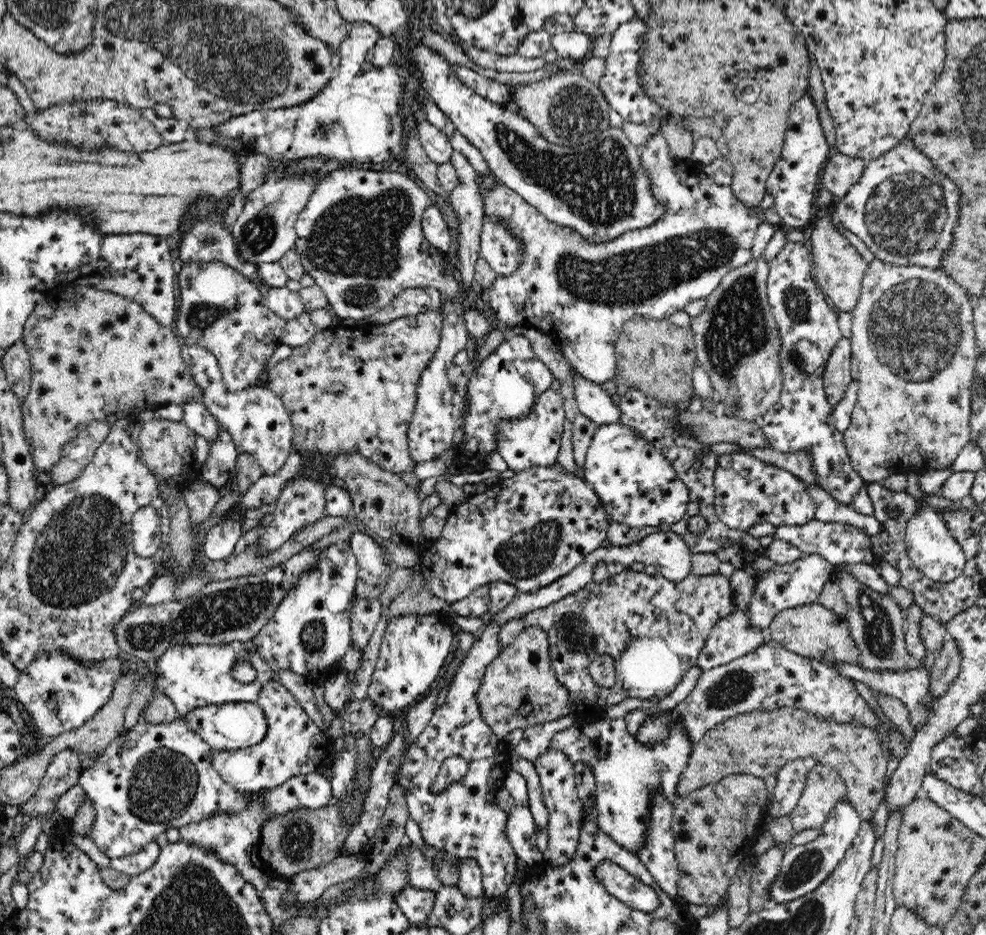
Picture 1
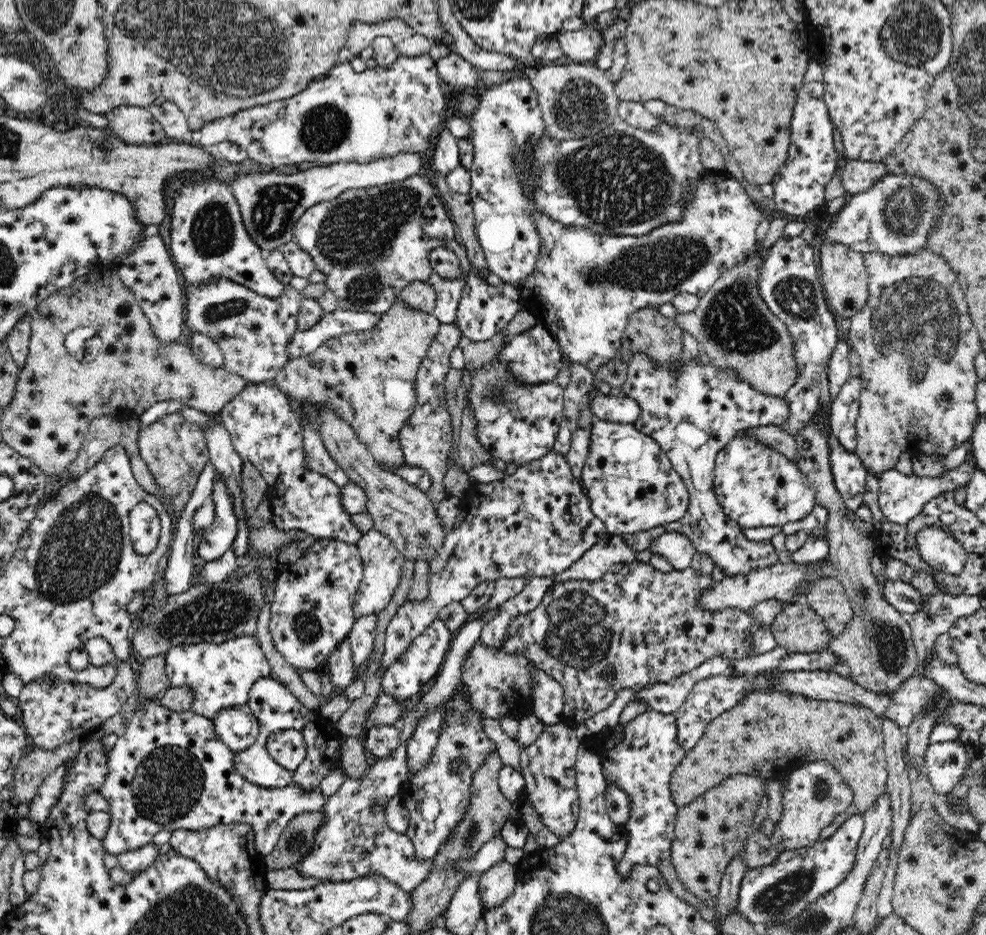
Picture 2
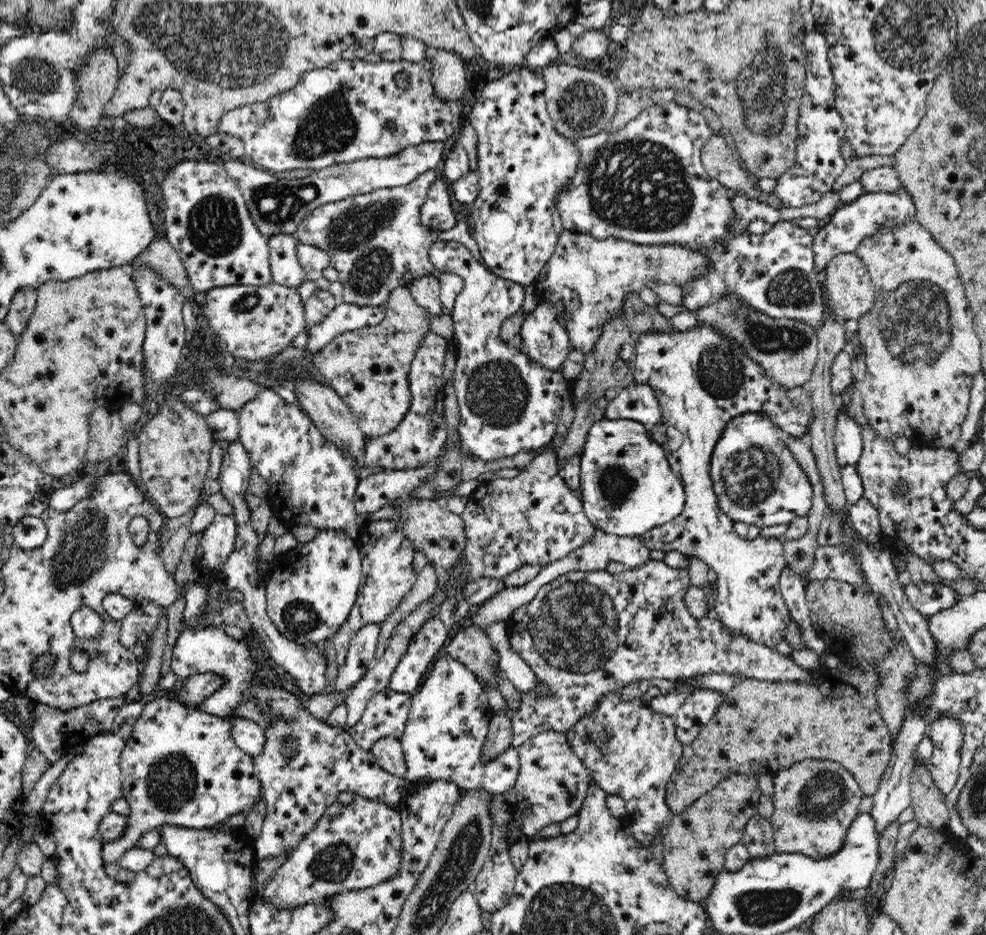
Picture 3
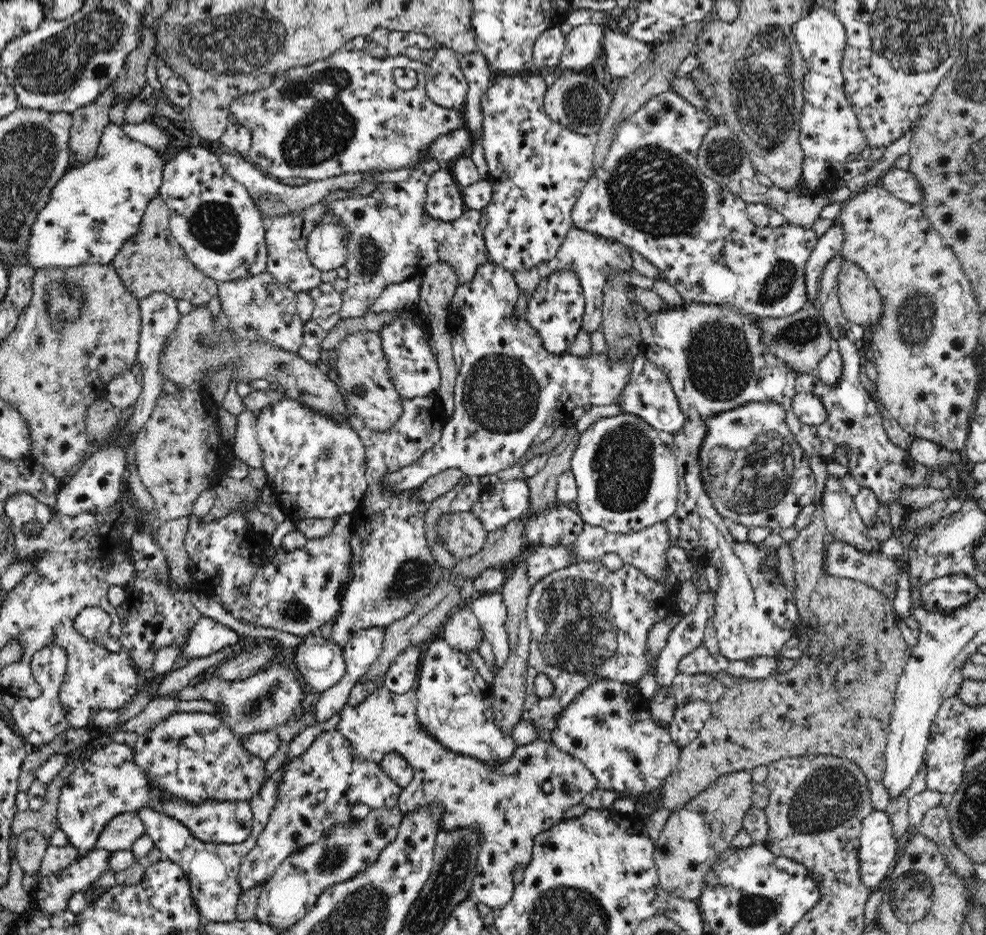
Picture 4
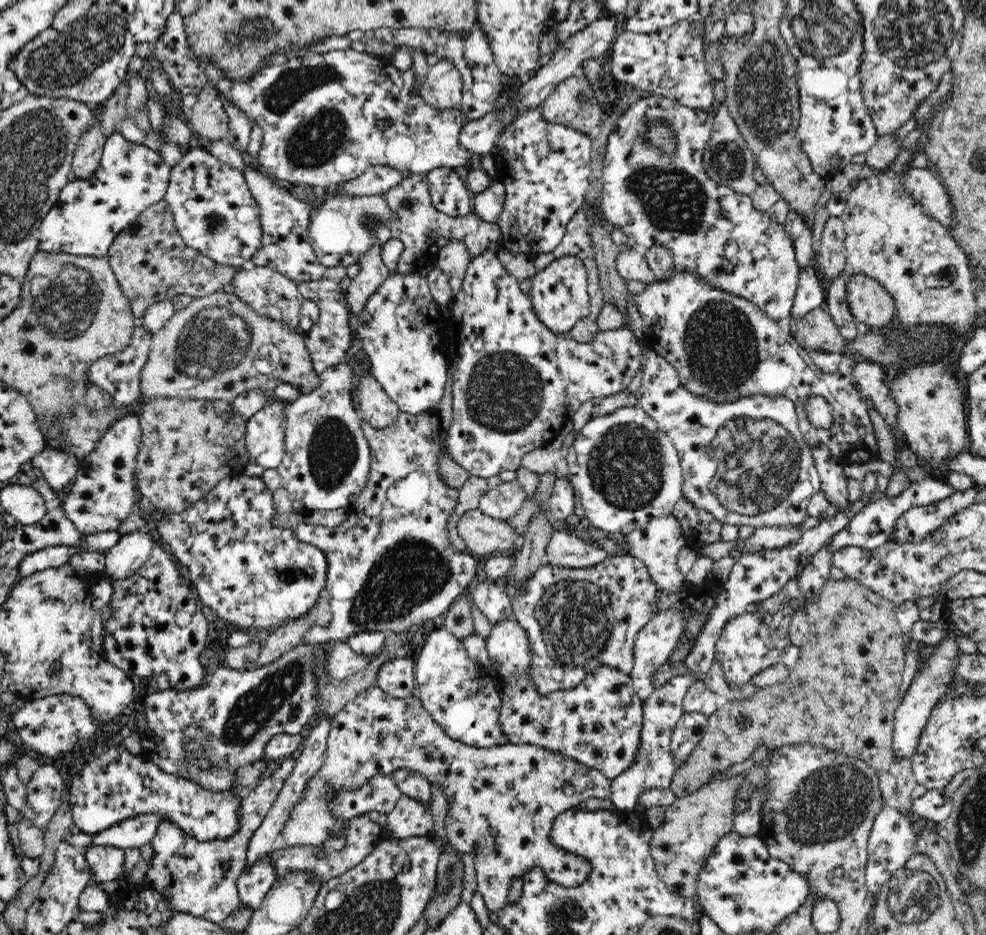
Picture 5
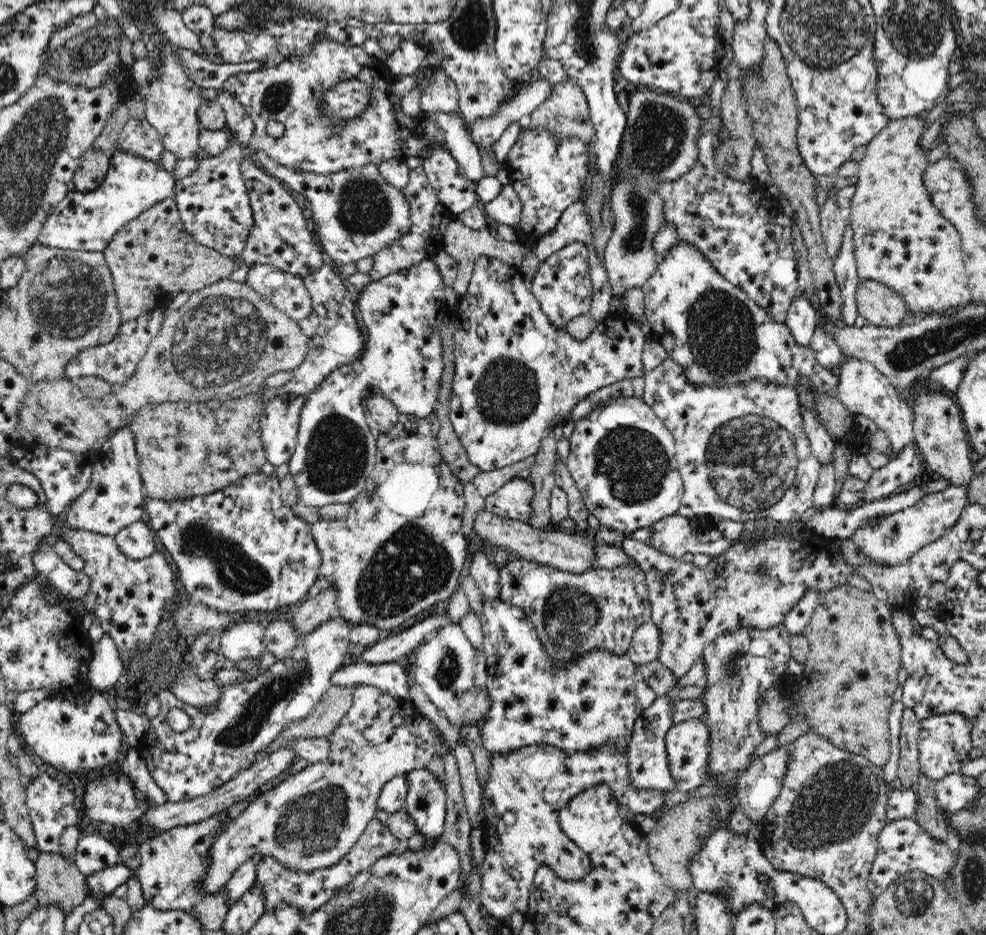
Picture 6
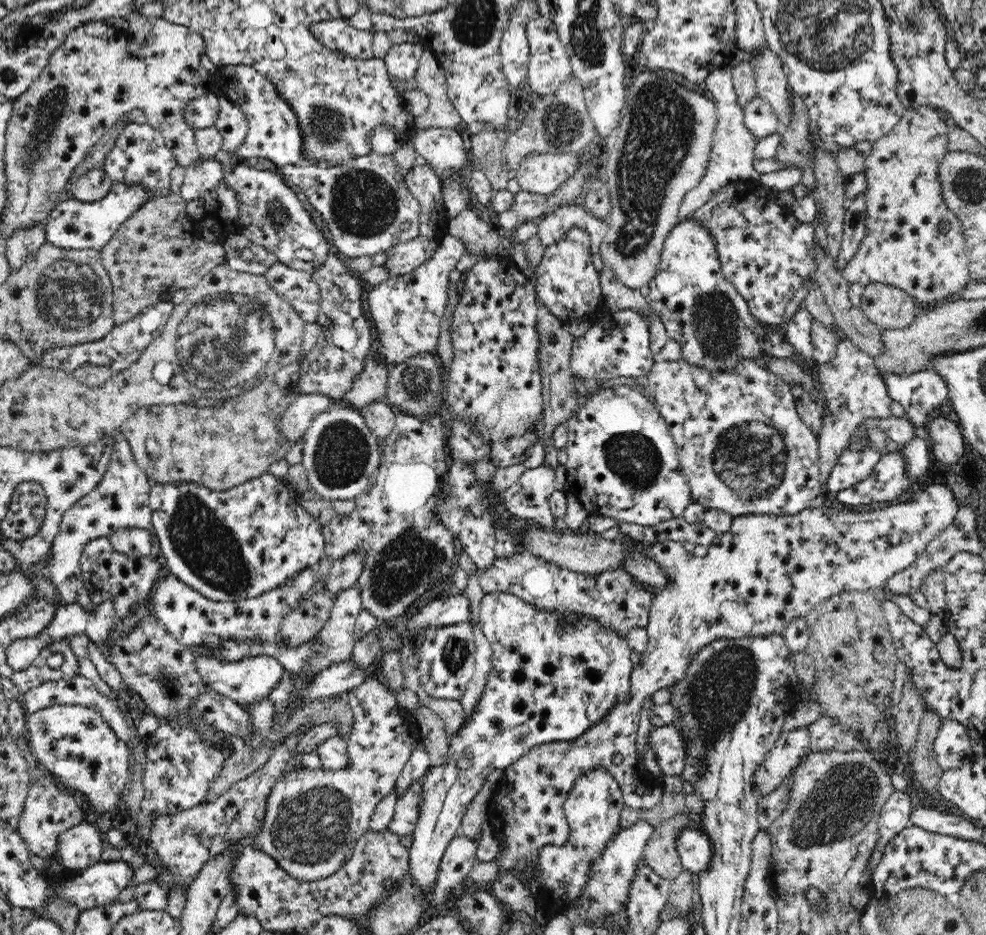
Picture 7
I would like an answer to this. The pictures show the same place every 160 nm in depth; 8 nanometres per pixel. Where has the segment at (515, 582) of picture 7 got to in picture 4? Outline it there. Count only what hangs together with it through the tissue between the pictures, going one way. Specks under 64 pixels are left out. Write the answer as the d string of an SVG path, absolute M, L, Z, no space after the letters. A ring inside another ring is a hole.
M580 561L544 575L532 584L527 608L527 626L531 631L531 642L523 718L535 722L542 735L552 730L552 726L556 726L560 710L568 706L590 684L601 679L636 684L644 677L649 672L649 659L646 657L649 631L665 617L680 614L677 602L670 596L670 587L648 578L641 570L627 562L619 569L609 570L601 561ZM539 674L546 674L554 685L554 692L549 697L540 698L534 692L534 681Z

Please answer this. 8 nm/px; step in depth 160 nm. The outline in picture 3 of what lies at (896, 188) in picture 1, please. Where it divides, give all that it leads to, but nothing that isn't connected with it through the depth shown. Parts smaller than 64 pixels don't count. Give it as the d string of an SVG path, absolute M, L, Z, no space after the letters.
M902 189L896 194L865 193L855 202L843 204L831 215L830 221L813 236L813 252L815 268L823 275L828 264L840 254L854 253L856 246L868 234L874 234L884 224L902 224L910 218L916 218L916 209L909 193Z

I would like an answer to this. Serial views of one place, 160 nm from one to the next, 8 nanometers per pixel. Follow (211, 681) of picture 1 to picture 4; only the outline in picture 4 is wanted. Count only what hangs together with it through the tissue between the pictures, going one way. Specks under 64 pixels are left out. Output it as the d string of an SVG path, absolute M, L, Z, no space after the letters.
M202 616L196 626L190 630L190 640L181 652L183 663L194 658L204 658L225 647L231 647L239 644L239 635L230 628Z

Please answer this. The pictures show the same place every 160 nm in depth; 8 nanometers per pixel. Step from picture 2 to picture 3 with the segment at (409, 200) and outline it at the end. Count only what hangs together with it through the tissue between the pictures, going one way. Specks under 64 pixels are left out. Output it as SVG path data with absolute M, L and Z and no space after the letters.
M428 170L411 184L380 188L370 194L328 202L303 218L295 236L300 243L319 246L332 259L331 266L340 273L339 281L344 286L345 303L380 306L387 302L395 288L406 287L420 277L434 275L440 281L443 314L451 314L455 298L465 286L465 279L453 273L441 274L430 261L431 246L440 241L456 241L464 243L477 262L483 263L484 258L475 239L474 228L467 222L467 216L472 216L472 206L450 230L432 230L422 224L421 208L435 180L435 170Z

